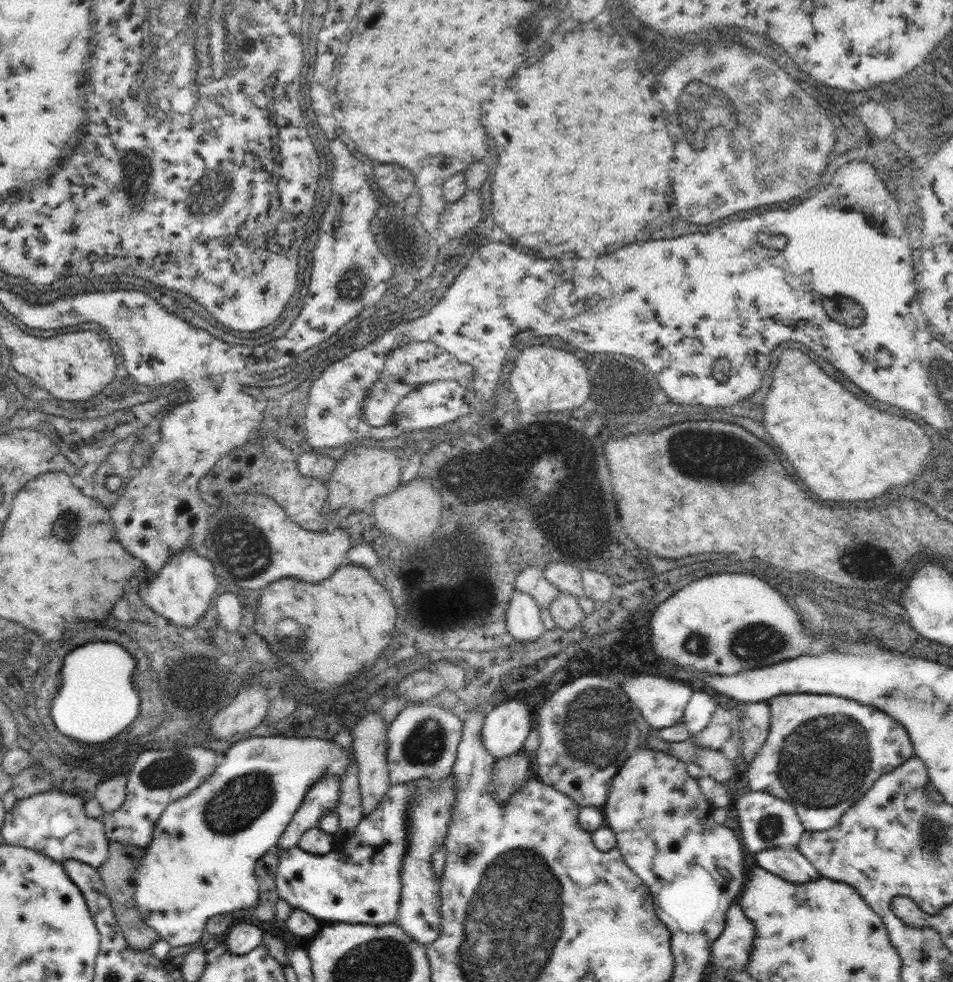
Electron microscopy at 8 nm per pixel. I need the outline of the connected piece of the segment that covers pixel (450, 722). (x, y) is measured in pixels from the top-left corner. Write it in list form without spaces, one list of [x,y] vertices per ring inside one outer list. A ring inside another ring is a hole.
[[[435,700],[427,704],[407,704],[387,728],[385,760],[389,780],[393,784],[409,784],[411,780],[439,780],[449,776],[453,772],[461,734],[461,718],[439,708]]]

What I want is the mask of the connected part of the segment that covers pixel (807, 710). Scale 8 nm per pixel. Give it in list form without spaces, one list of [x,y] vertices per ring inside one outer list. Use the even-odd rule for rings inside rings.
[[[781,694],[769,702],[769,736],[763,742],[757,758],[747,768],[749,788],[767,792],[795,808],[801,826],[809,832],[829,830],[837,826],[839,818],[853,806],[873,782],[913,756],[913,746],[905,726],[877,708],[861,706],[849,698],[837,698],[829,694]]]

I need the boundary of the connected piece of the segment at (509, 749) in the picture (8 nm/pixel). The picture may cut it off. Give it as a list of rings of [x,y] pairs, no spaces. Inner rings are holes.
[[[509,700],[505,704],[495,706],[483,718],[479,738],[483,750],[491,758],[501,760],[523,750],[523,742],[527,740],[529,730],[533,730],[533,720],[529,718],[529,710],[525,708],[525,704]]]

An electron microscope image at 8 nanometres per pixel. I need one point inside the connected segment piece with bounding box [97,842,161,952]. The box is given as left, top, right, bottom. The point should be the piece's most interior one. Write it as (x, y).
(118, 872)

